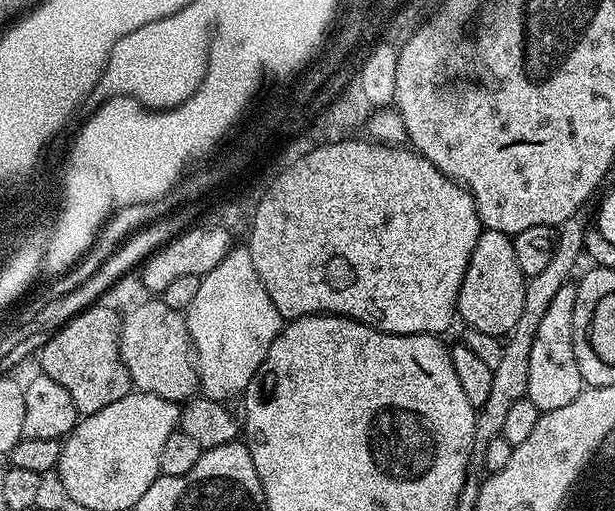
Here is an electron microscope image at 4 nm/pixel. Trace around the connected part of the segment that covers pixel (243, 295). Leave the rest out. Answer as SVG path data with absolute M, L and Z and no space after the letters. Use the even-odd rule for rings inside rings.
M246 246L233 247L220 266L208 270L184 315L198 366L201 395L219 402L230 402L253 382L254 375L259 375L266 363L272 342L284 327L282 315L272 306L272 298L268 298L268 290L264 290Z

